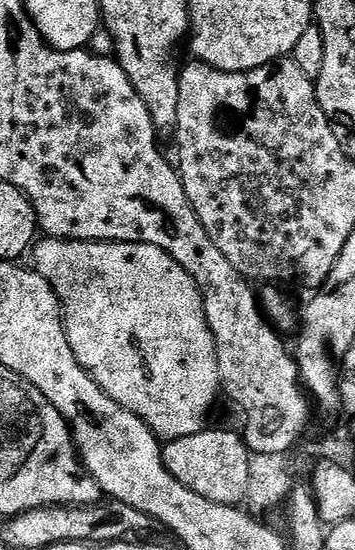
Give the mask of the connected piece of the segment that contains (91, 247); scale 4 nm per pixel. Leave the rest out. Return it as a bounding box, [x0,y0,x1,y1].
[34,239,218,442]

